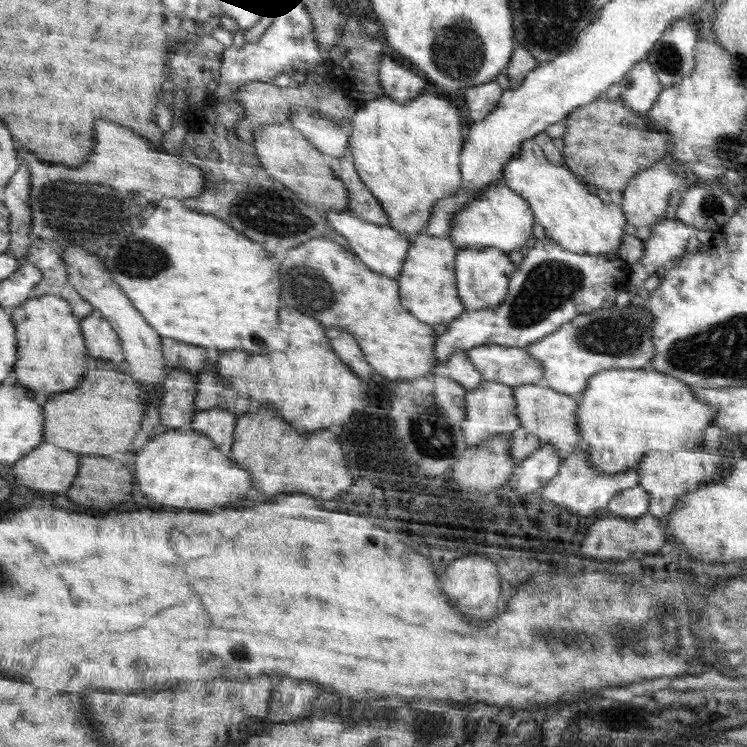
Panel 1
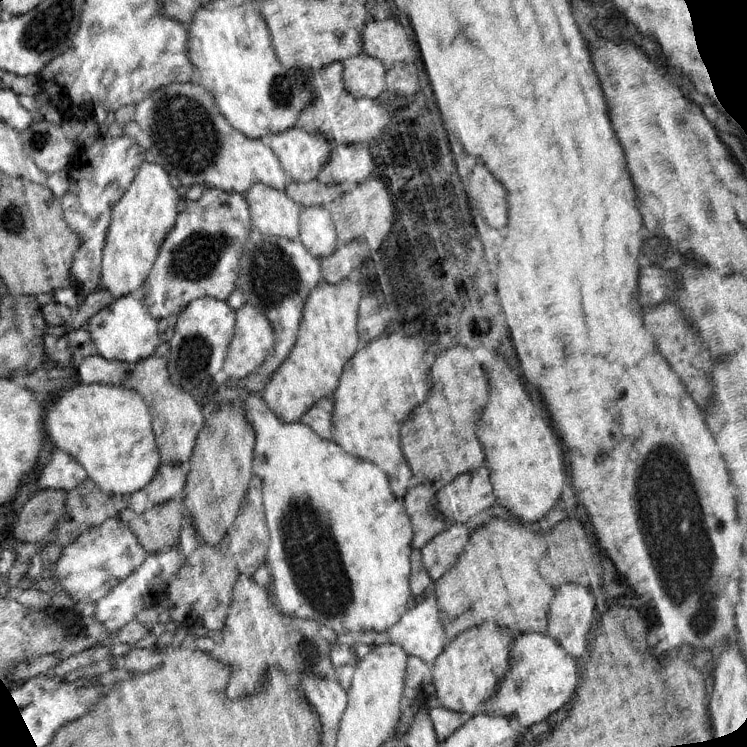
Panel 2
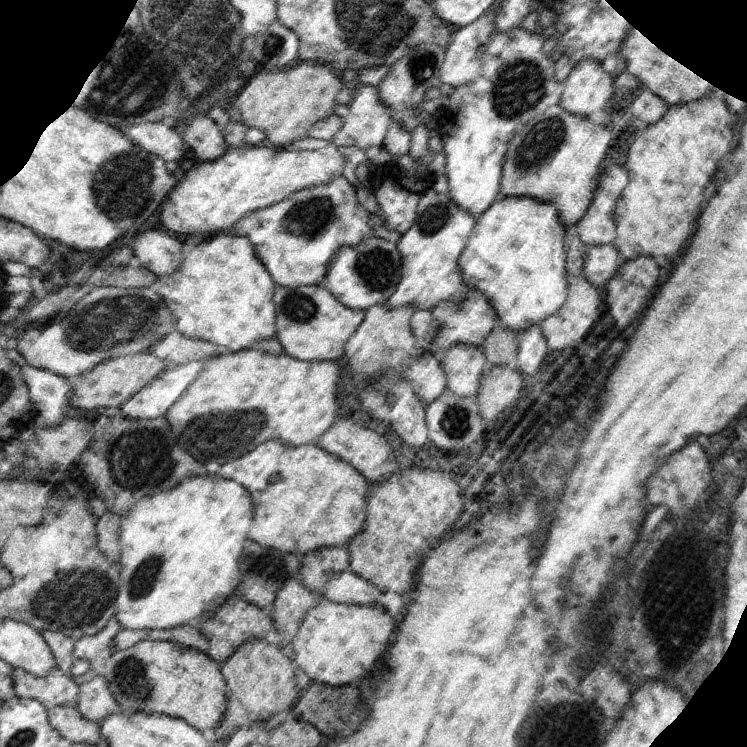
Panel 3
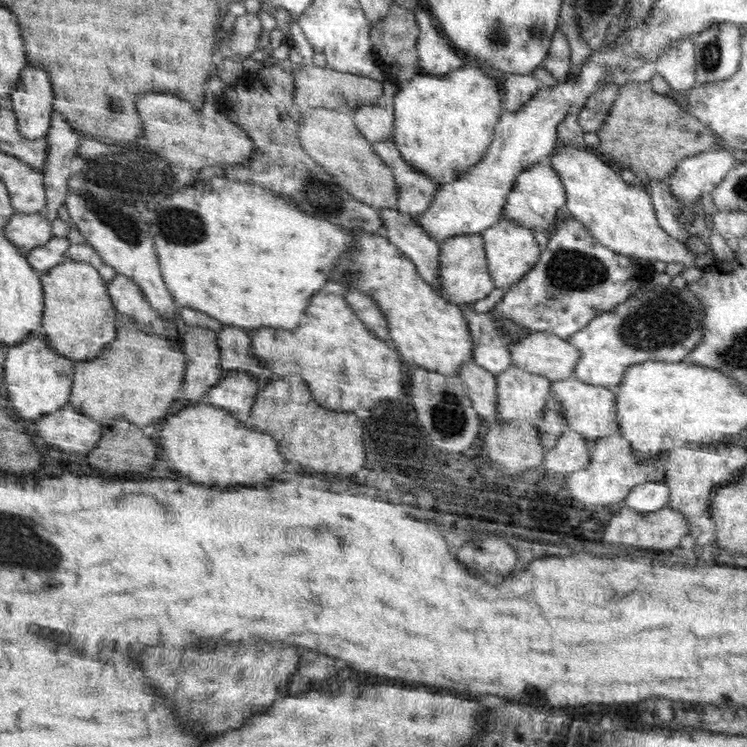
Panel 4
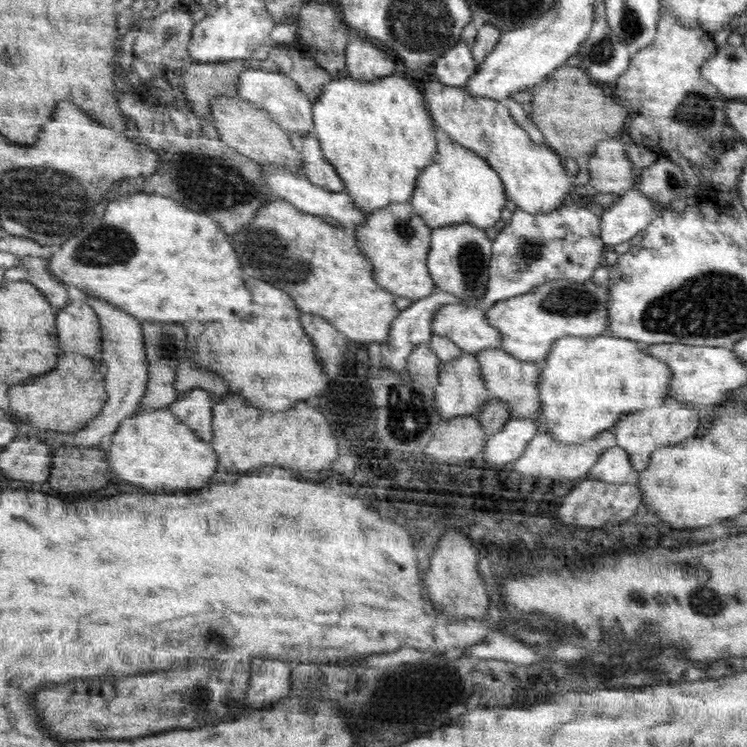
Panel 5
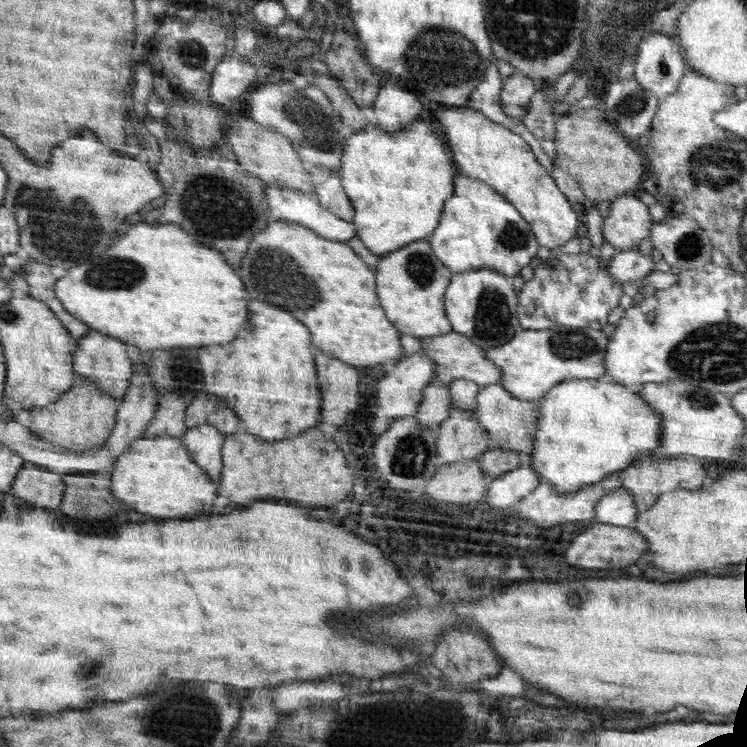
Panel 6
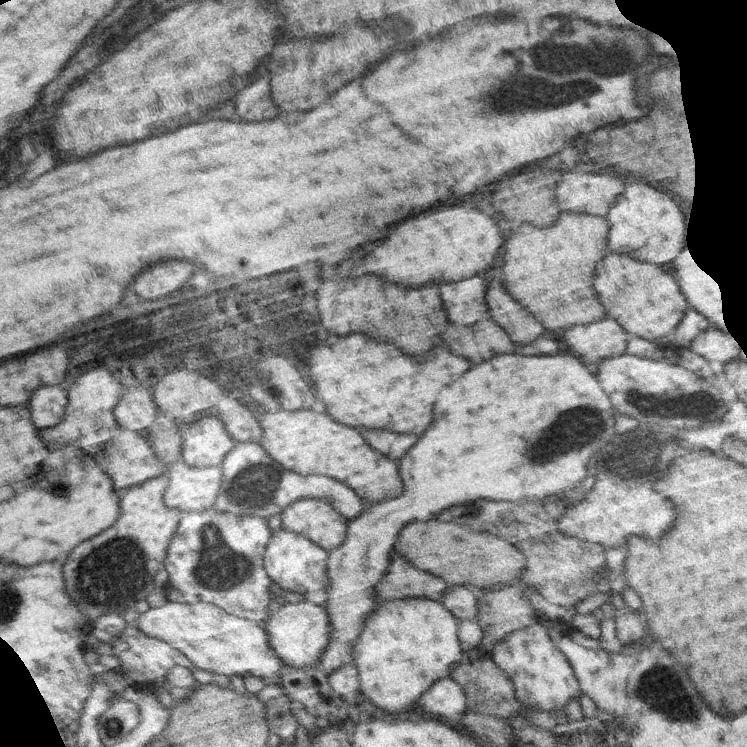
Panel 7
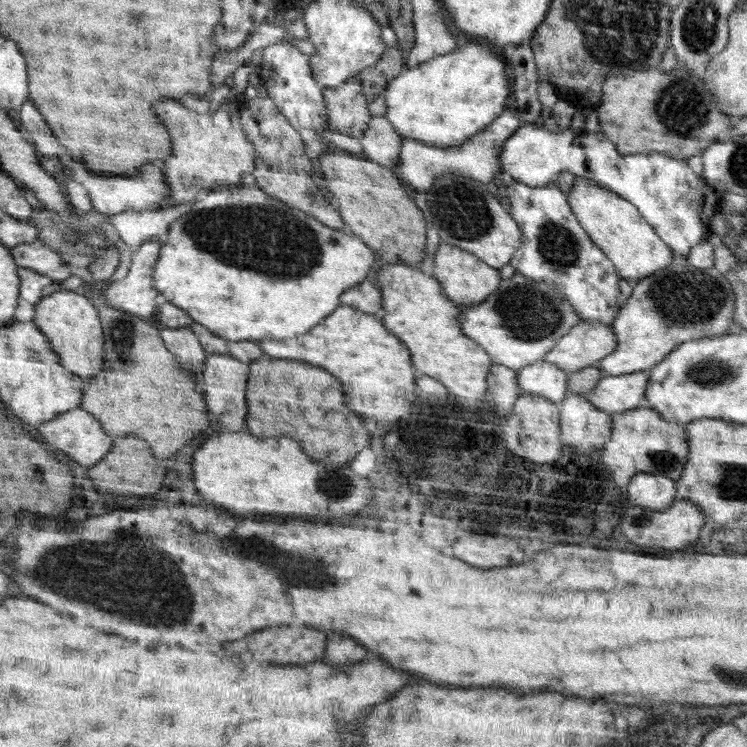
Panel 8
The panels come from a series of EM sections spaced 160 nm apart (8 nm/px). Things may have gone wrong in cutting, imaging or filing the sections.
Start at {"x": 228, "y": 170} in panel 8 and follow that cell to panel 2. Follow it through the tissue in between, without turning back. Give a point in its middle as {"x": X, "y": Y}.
{"x": 254, "y": 639}

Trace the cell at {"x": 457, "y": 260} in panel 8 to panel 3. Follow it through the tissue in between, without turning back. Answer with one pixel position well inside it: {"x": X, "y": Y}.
{"x": 313, "y": 322}

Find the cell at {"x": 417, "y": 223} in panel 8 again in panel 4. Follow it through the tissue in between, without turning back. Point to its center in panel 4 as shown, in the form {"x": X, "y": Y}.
{"x": 330, "y": 138}

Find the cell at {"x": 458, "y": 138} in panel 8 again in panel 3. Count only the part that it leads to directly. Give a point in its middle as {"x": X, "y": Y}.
{"x": 221, "y": 292}

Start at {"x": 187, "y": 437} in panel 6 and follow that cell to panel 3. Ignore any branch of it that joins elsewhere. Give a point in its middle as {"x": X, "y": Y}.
{"x": 346, "y": 586}

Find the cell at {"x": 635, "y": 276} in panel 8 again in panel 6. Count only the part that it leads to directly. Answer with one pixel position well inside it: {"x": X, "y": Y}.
{"x": 484, "y": 150}

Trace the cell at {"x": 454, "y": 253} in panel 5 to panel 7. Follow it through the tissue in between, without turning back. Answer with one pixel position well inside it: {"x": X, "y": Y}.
{"x": 291, "y": 562}

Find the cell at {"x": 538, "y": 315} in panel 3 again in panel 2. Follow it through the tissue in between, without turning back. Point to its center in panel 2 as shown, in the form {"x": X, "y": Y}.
{"x": 229, "y": 44}

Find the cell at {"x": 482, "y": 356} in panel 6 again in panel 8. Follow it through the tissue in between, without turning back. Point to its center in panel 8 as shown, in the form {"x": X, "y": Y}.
{"x": 587, "y": 344}

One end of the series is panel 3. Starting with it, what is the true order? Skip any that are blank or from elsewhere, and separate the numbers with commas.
3, 6, 5, 1, 4, 7, 2, 8

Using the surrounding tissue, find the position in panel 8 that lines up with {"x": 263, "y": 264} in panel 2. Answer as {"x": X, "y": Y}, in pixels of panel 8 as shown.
{"x": 520, "y": 321}

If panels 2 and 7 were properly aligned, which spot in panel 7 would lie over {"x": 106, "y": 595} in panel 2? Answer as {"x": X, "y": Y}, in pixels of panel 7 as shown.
{"x": 562, "y": 668}

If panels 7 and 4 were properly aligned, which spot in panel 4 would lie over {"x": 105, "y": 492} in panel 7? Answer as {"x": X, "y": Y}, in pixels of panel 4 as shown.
{"x": 644, "y": 390}

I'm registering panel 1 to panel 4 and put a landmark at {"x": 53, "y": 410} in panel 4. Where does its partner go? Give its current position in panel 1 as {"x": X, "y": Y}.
{"x": 36, "y": 442}

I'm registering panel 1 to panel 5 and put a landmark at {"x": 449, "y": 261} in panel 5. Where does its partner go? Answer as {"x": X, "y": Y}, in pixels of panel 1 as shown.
{"x": 472, "y": 296}

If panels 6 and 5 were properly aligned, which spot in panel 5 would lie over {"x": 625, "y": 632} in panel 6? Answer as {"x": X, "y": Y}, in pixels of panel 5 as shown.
{"x": 616, "y": 591}

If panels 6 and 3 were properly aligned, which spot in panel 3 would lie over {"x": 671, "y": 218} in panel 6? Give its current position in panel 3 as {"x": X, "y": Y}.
{"x": 381, "y": 56}

